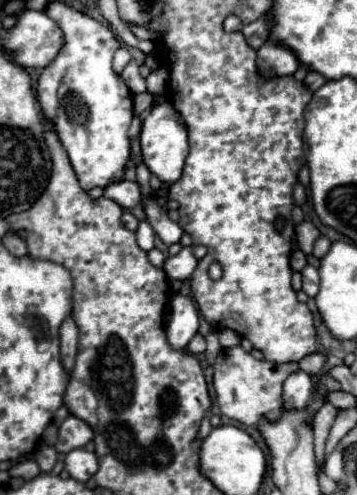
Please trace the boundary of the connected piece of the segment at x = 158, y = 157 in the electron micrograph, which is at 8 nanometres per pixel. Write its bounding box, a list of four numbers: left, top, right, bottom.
[141,101,189,183]

